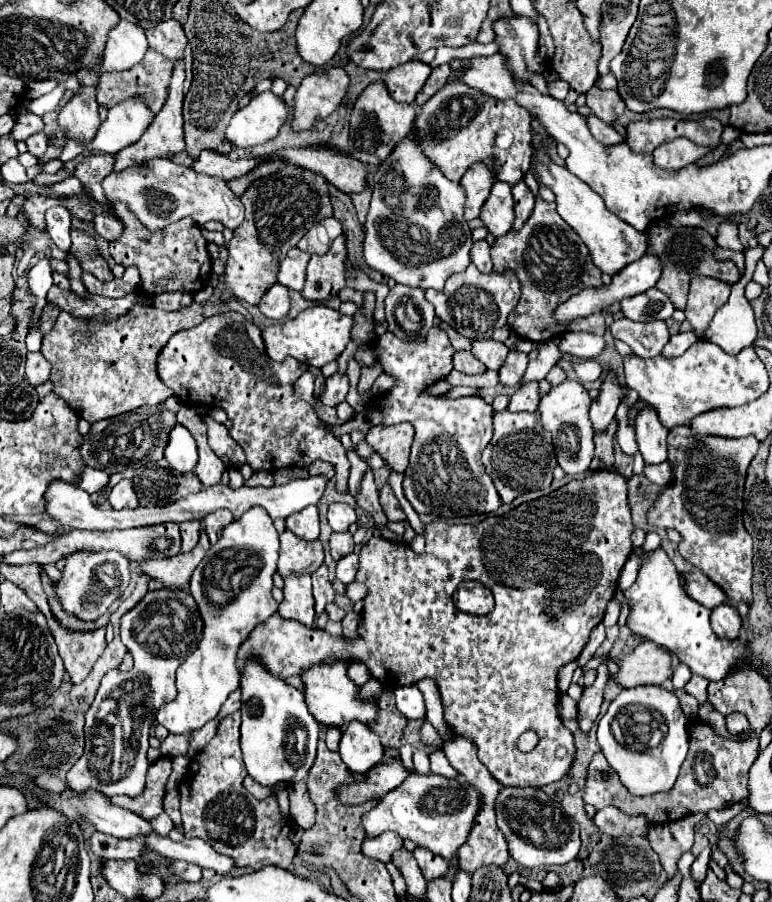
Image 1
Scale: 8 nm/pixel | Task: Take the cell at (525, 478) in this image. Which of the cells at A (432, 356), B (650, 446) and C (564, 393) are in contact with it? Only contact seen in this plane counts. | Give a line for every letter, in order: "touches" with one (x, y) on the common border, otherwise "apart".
A: touches (484, 464)
B: apart
C: touches (550, 435)

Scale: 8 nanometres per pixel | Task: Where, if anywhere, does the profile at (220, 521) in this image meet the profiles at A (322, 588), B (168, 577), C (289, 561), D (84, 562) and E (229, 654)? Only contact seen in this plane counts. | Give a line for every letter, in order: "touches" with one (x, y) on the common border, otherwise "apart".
A: apart
B: touches (206, 534)
C: apart
D: apart
E: touches (221, 531)

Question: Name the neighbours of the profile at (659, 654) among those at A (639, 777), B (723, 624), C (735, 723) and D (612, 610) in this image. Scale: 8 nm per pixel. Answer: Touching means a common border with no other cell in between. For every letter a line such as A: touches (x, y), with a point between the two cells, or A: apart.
A: touches (642, 685)
B: apart
C: apart
D: apart

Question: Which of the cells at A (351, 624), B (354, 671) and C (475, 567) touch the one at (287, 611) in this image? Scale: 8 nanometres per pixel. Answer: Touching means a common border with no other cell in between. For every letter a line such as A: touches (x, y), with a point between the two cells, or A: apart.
A: apart
B: apart
C: touches (295, 620)

